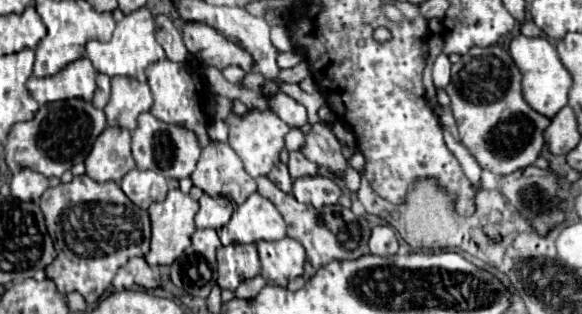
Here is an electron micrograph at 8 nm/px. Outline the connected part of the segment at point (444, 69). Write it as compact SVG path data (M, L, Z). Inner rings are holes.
M444 53L438 55L432 77L436 81L436 87L444 89L444 85L448 85L448 81L450 81L450 61L448 61L448 55L444 55Z

